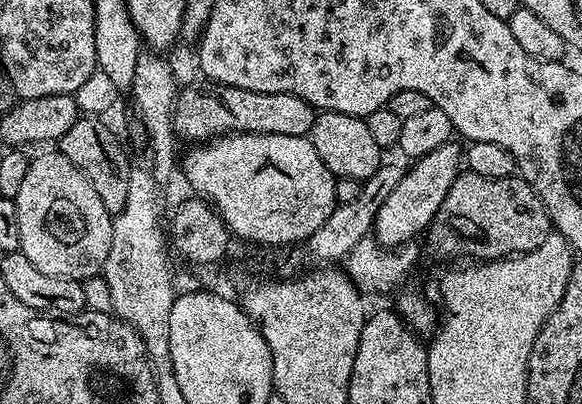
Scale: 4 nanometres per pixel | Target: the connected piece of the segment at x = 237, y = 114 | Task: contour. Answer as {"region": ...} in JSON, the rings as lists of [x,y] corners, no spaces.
{"region":[[[203,81],[200,87],[187,87],[175,100],[173,131],[180,140],[210,141],[232,133],[256,135],[310,136],[315,124],[316,108],[301,97],[289,93],[257,93],[237,89],[224,83]]]}

